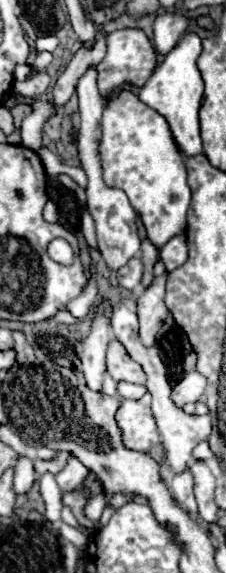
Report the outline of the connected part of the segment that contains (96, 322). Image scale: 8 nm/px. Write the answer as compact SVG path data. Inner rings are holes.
M104 301L100 303L100 311L90 321L90 333L84 339L82 351L82 373L86 377L86 385L94 391L102 389L102 375L106 371L106 347L112 341L110 319L104 315Z

